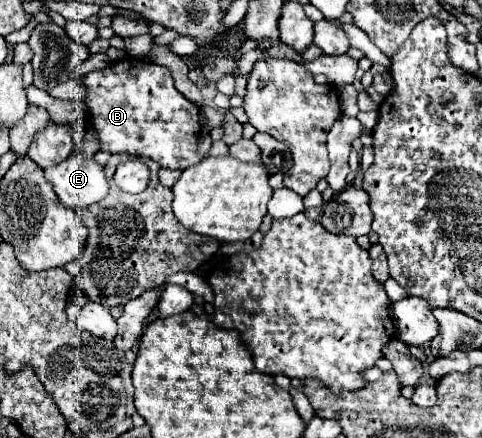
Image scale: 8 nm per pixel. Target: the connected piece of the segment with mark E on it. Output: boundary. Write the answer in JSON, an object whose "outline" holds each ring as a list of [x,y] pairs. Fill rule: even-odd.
{"outline":[[[77,151],[43,171],[53,183],[59,201],[75,211],[101,201],[109,191],[103,167],[95,159],[85,159]]]}

